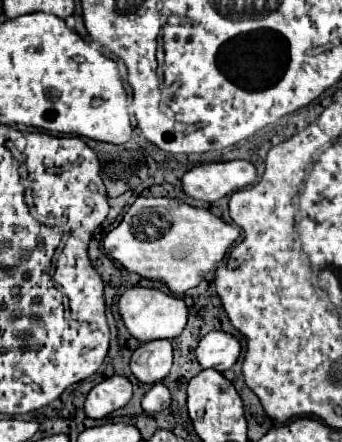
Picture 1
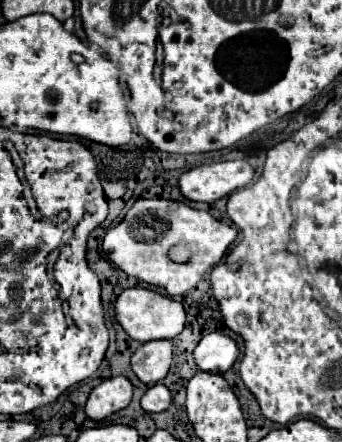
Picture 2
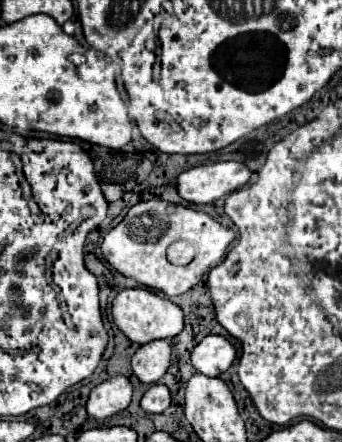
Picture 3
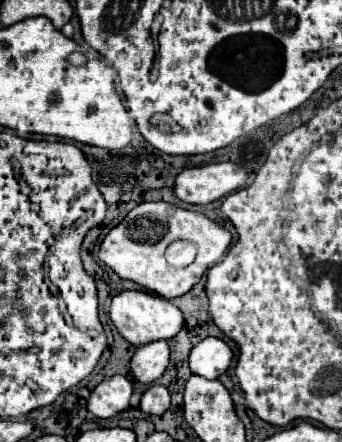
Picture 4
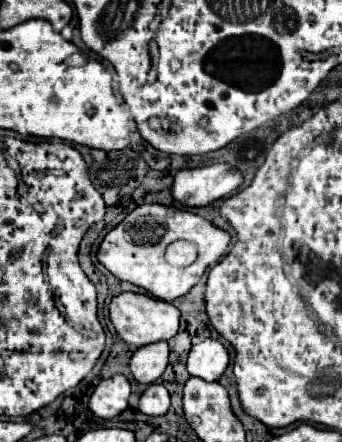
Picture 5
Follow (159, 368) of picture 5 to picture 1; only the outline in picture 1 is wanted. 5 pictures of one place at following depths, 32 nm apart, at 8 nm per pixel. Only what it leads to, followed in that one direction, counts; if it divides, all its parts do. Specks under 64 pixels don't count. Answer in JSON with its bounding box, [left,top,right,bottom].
[130,340,172,384]

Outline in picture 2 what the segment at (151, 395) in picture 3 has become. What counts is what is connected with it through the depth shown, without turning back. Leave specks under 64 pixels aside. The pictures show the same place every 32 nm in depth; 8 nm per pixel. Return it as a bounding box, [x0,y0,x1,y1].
[142,384,172,412]

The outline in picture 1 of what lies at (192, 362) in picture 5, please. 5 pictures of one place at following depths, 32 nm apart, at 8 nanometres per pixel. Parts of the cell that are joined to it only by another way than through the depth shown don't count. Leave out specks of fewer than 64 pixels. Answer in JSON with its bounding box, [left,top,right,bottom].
[194,330,240,372]

